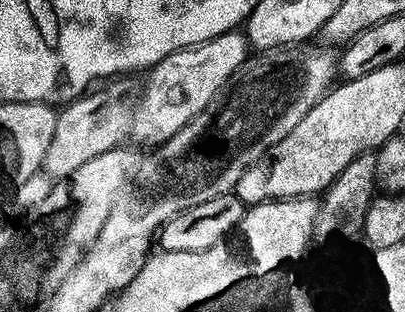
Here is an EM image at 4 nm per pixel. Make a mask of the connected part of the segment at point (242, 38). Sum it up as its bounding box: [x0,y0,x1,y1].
[129,29,248,147]

